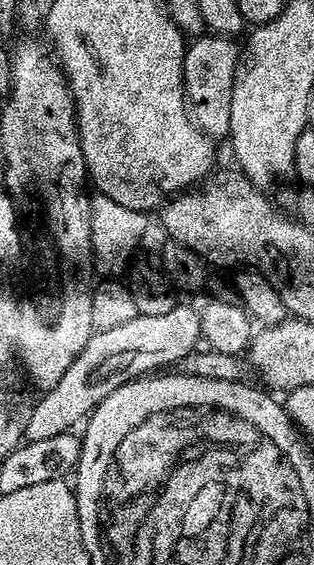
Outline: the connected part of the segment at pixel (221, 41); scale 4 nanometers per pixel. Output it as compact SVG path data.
M204 33L193 39L196 40L187 44L184 53L184 101L188 105L188 116L197 129L206 132L209 139L220 141L230 129L230 101L240 51L226 35Z

